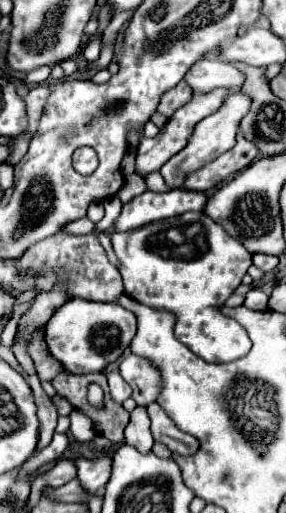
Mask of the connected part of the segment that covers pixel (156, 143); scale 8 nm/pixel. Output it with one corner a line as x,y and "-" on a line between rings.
219,88
219,90
213,90
213,92
209,92
209,94
193,94
193,98
191,98
185,106
181,106
179,110
175,110
175,114
167,120
167,124
159,130
159,134
157,134
155,138
141,138
141,144
139,144
139,148
137,148
137,174
149,174
149,172
153,172
153,170
159,170
171,156
175,156
177,152
181,152
181,150
187,146
187,142
189,142
189,138
191,138
195,126
197,126
205,116
209,116
209,114
213,114
215,110
221,108
221,104
223,104
227,92
229,92
229,90

